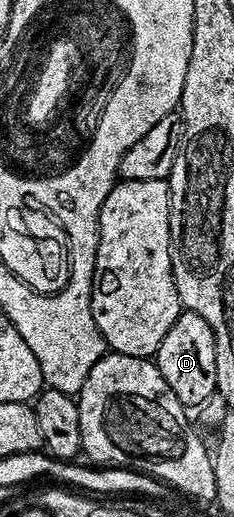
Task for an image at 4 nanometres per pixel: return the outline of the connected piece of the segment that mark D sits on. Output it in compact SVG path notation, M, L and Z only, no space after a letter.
M189 311L179 313L160 343L156 364L160 375L164 375L164 383L172 387L176 399L180 399L184 406L201 407L212 394L218 392L214 332L200 315Z

